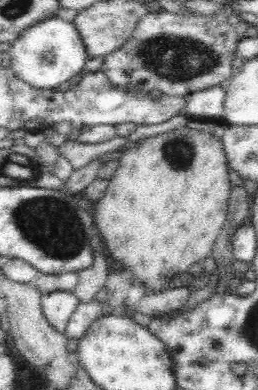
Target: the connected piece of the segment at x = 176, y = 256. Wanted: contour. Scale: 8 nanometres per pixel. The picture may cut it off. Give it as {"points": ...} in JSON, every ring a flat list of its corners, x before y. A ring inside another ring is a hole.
{"points":[[181,128,171,131,171,133,147,137,138,142,139,145,137,145,137,147,127,149,127,151,123,153,123,157,118,160,119,167,108,179,105,195,93,203,91,212,97,234,100,236,101,241,103,241,109,257,111,257,115,263,119,263,119,265,123,267,123,270,129,270,129,274,133,274,133,279,138,279,143,284,147,294,155,295,155,293,163,293,163,291,172,288,167,283,171,283,175,275,178,273,187,274,194,264,202,259,211,257,213,246,217,243,217,237,219,237,225,225,226,215,228,214,229,189,231,189,231,183,229,182,228,162,222,140,211,138,207,133,197,133,191,129]]}

